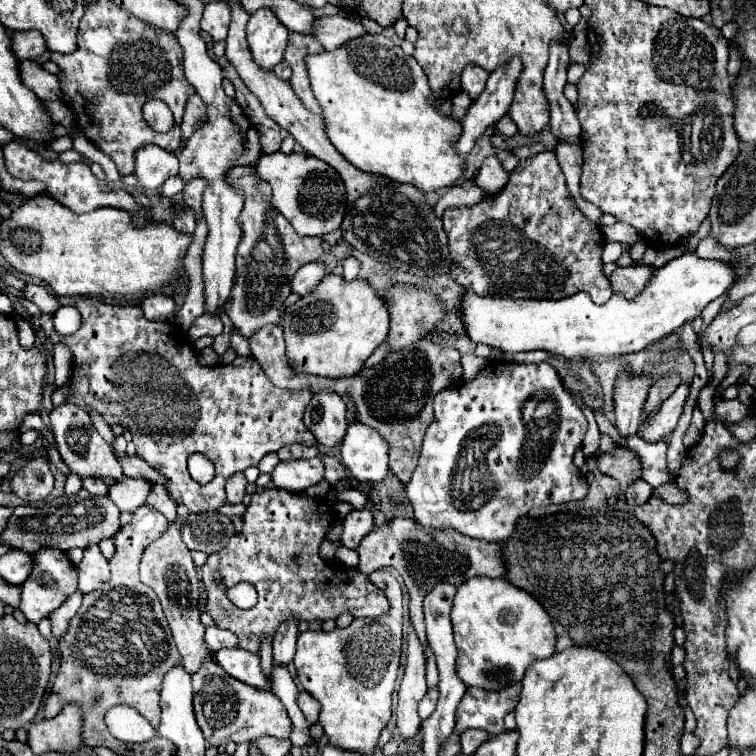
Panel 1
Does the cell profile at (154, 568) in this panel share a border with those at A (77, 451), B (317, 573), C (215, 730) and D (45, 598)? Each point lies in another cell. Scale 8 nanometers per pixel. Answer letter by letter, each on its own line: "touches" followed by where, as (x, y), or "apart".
A: apart
B: touches (204, 589)
C: touches (202, 664)
D: apart

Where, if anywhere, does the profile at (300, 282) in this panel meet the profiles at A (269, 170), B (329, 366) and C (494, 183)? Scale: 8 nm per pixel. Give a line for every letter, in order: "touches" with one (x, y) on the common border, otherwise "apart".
A: apart
B: touches (316, 286)
C: apart

